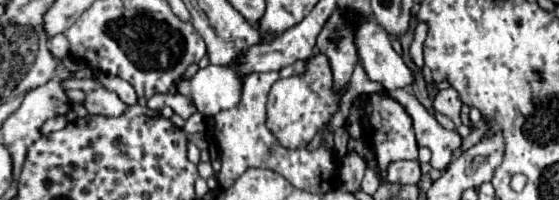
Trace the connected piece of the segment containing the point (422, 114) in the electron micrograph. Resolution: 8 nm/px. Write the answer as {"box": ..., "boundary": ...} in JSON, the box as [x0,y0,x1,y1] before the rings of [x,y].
{"box":[388,88,462,170],"boundary":[[[396,88],[388,92],[390,98],[394,98],[400,106],[404,106],[404,110],[412,116],[412,126],[416,132],[416,140],[418,146],[428,146],[432,152],[432,168],[436,170],[444,170],[450,160],[452,160],[452,152],[460,146],[462,138],[458,136],[456,130],[444,130],[434,116],[404,88]]]}

